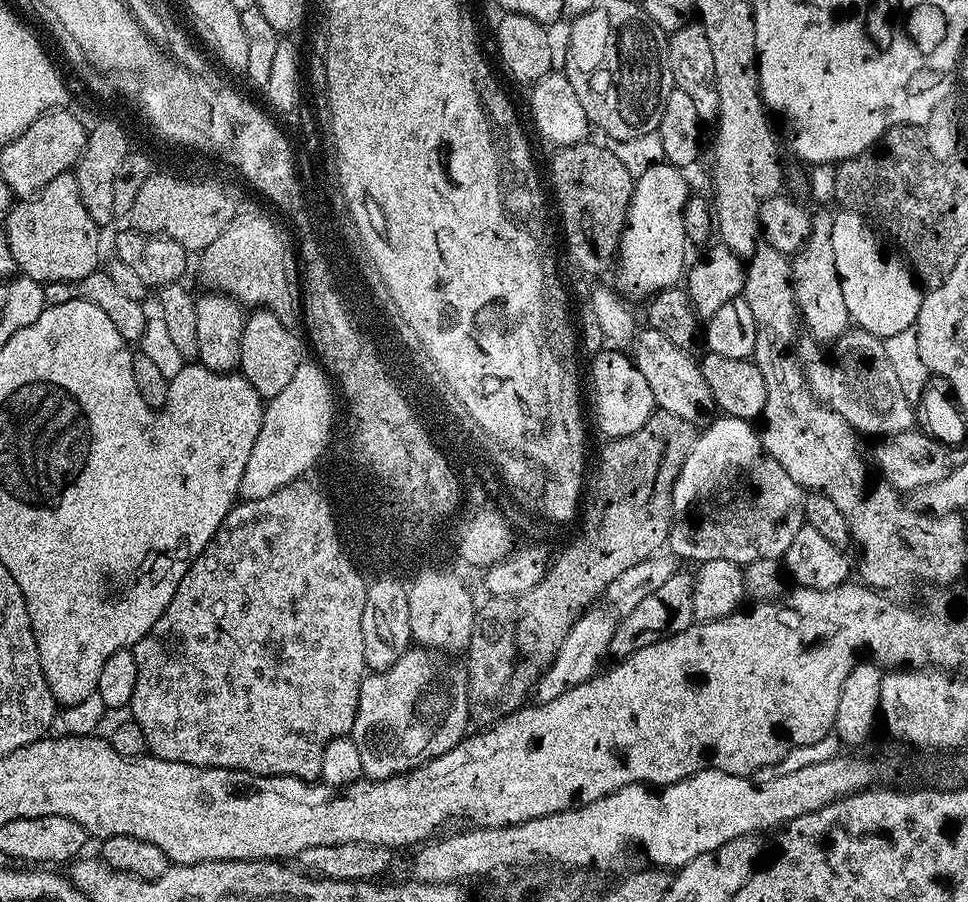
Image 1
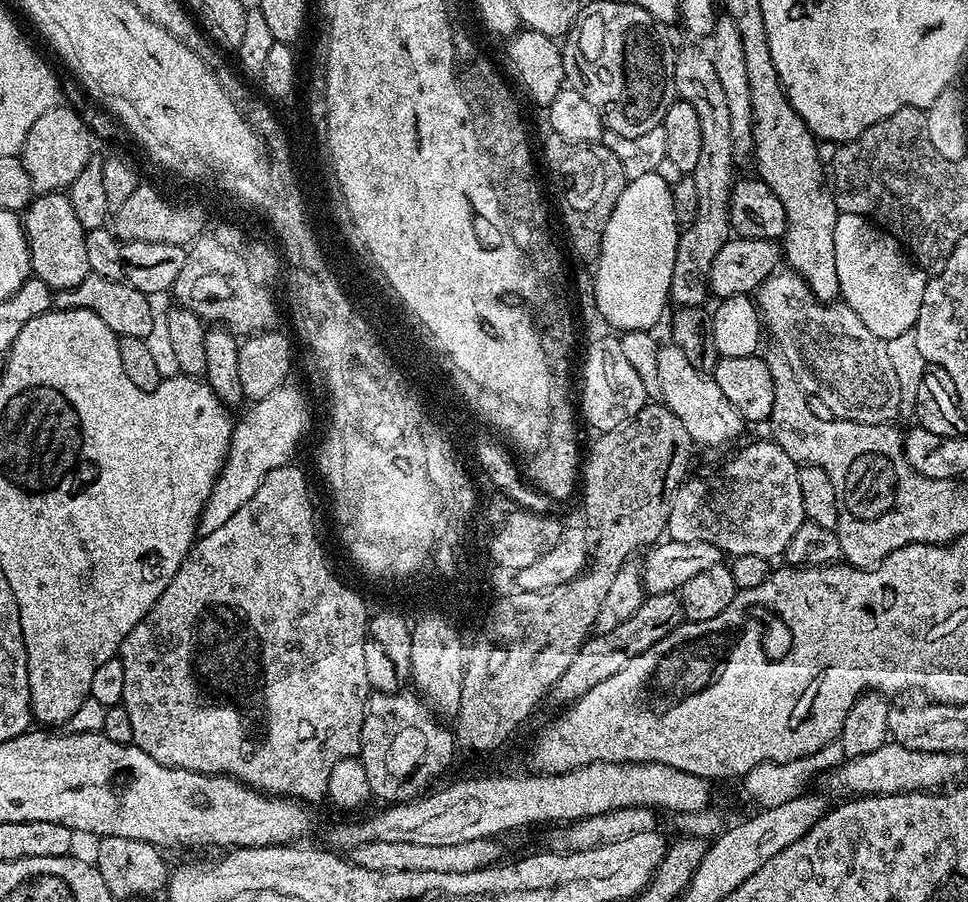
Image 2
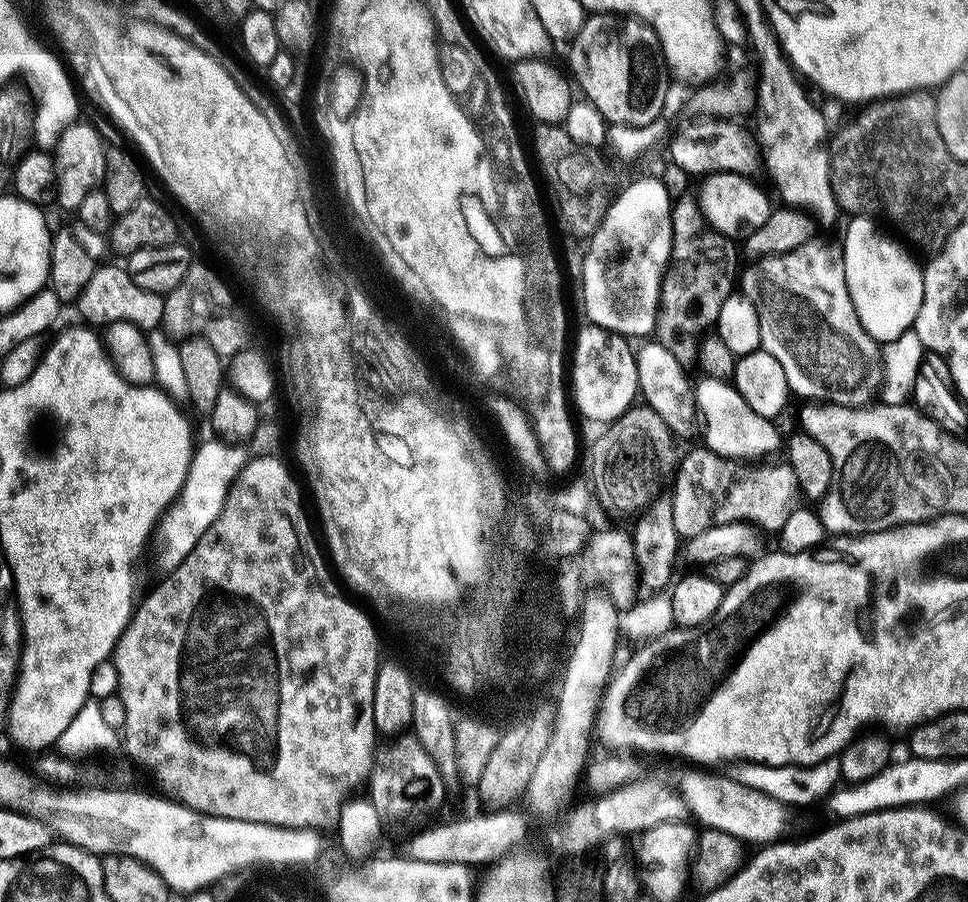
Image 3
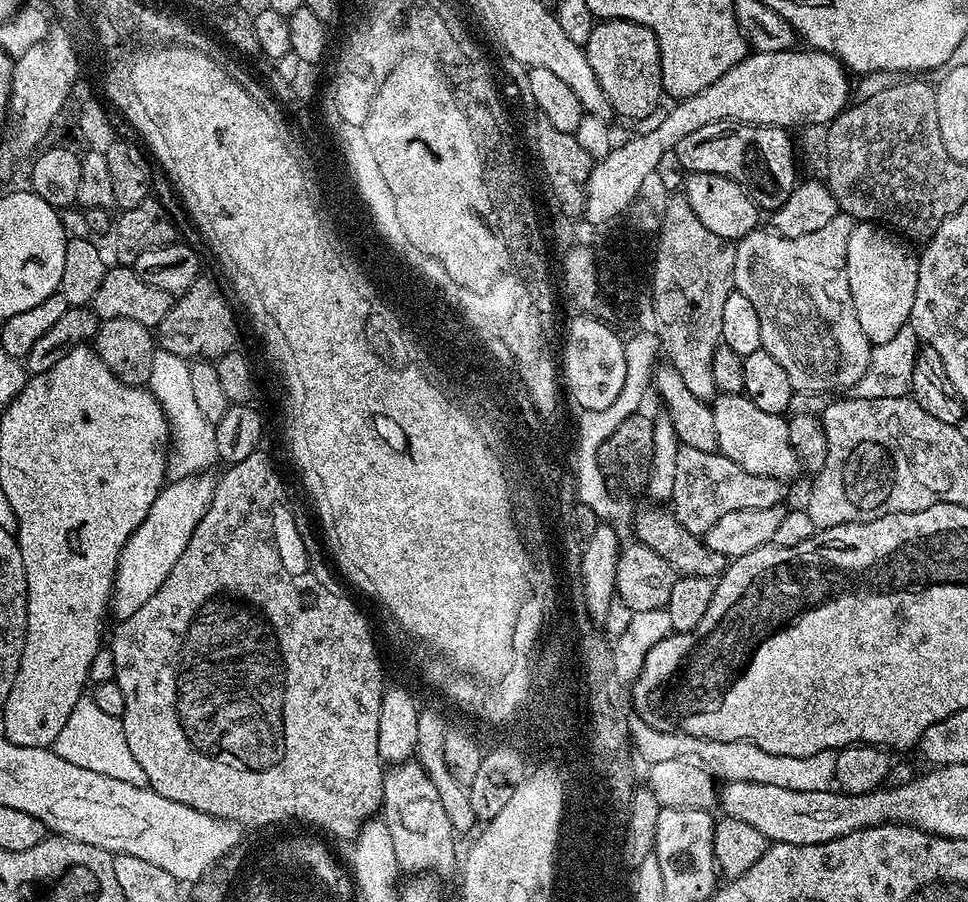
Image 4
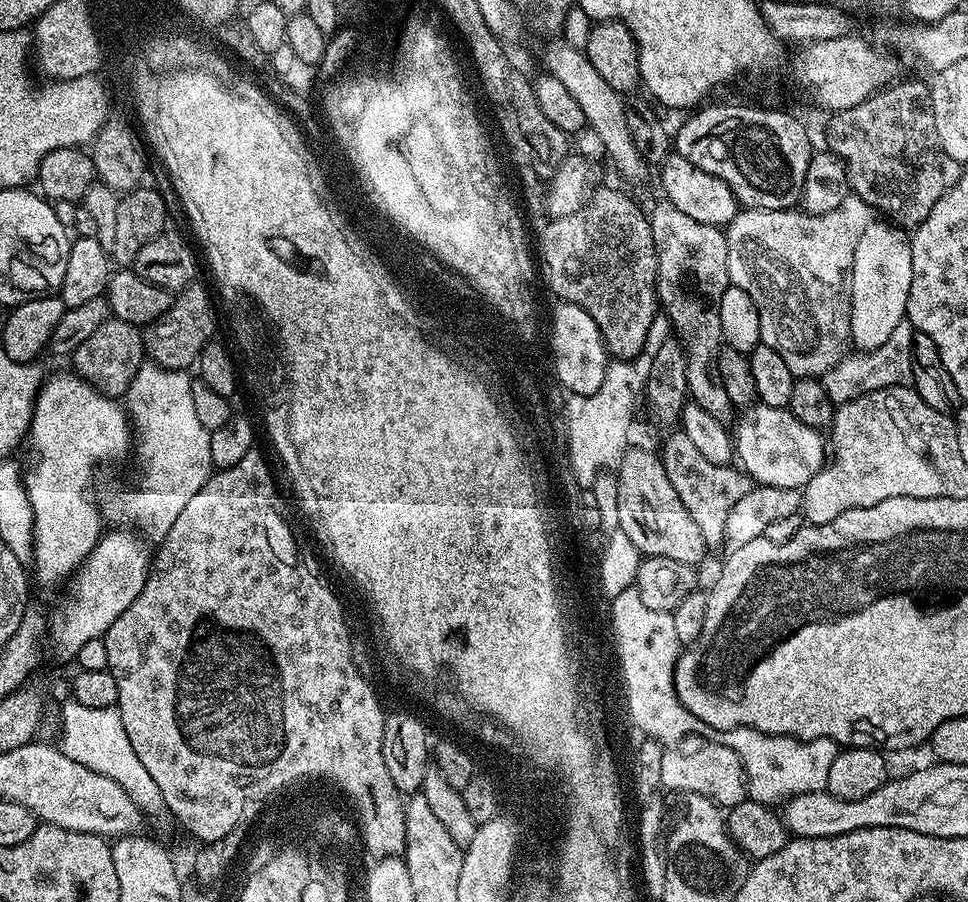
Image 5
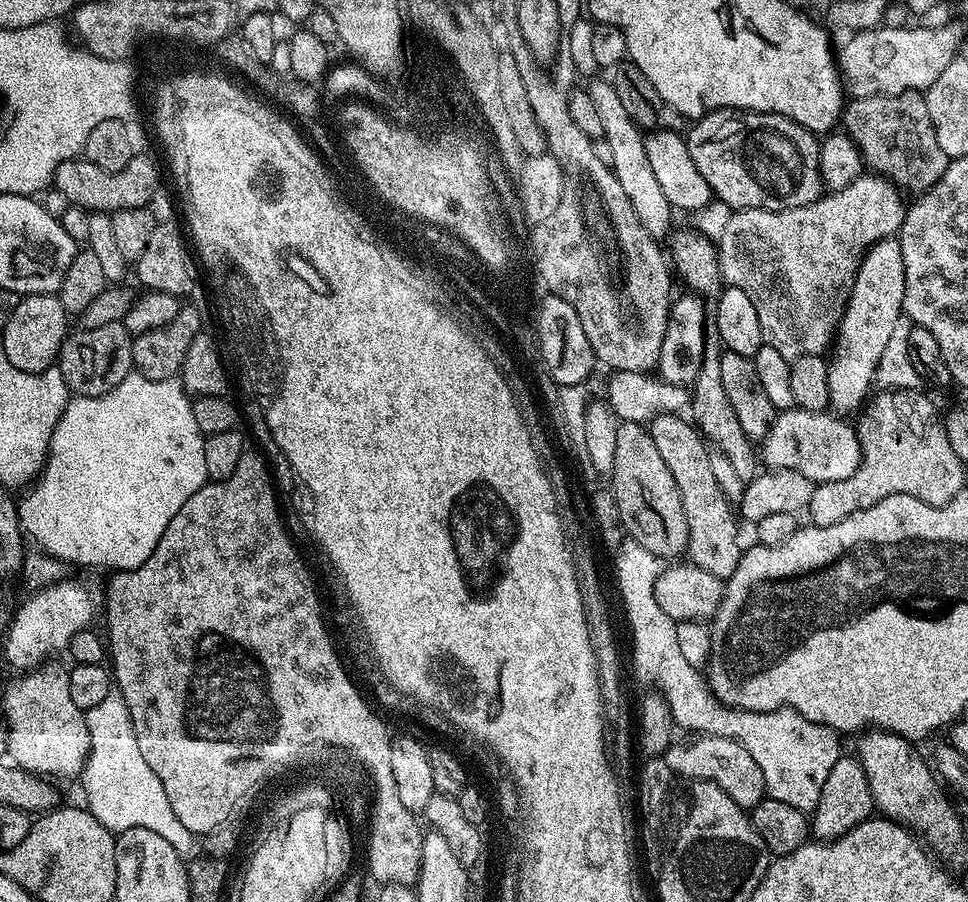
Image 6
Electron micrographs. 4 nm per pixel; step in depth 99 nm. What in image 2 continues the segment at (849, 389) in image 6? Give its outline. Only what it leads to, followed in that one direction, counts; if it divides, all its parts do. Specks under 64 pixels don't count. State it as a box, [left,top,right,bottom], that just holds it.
[834,212,929,342]

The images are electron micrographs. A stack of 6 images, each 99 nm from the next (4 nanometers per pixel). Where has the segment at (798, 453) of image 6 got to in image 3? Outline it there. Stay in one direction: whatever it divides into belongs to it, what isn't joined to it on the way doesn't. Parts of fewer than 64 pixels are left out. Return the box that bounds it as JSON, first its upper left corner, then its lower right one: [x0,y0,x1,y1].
[694,376,782,461]

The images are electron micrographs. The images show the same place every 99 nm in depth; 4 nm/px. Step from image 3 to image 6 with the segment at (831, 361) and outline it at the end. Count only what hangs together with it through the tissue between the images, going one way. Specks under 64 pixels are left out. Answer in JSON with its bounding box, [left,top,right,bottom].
[718,174,906,362]

